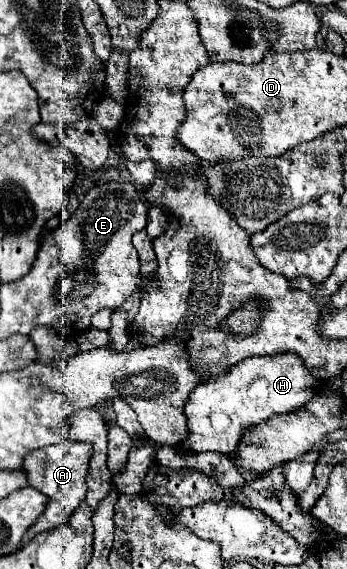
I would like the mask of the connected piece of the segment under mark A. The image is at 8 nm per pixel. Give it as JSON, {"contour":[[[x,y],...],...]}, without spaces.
{"contour":[[[62,441],[58,445],[38,449],[36,453],[30,453],[24,459],[24,471],[26,471],[26,479],[28,479],[30,487],[44,493],[48,497],[48,505],[46,505],[44,513],[38,517],[38,521],[24,533],[20,547],[24,547],[34,535],[64,525],[64,521],[68,521],[70,515],[80,507],[80,503],[86,497],[88,459],[90,459],[90,445],[70,443],[70,441]]]}

